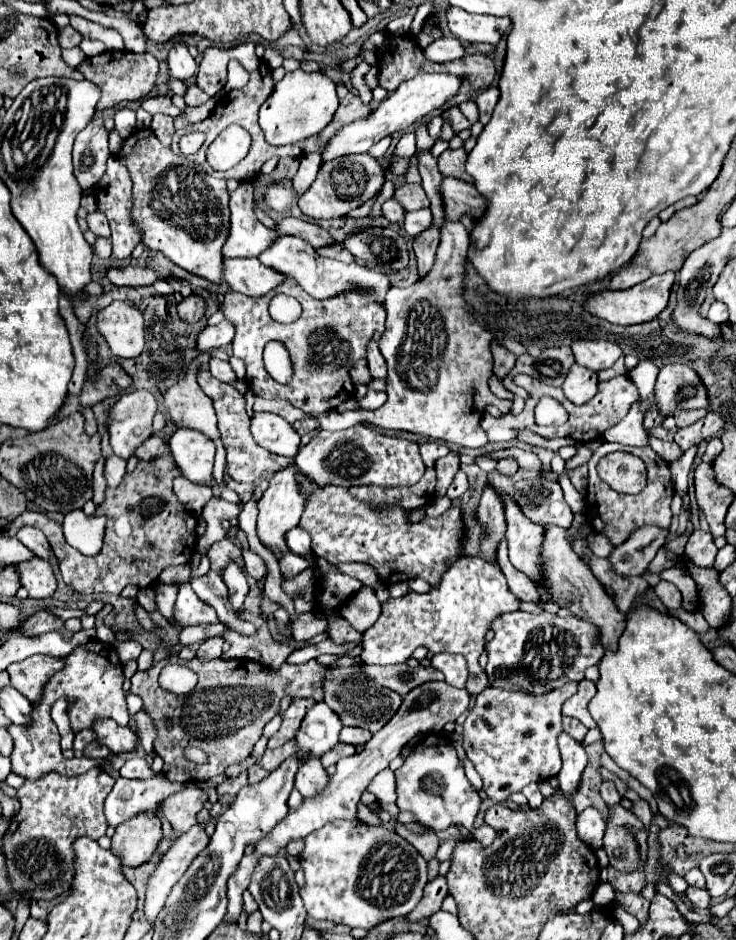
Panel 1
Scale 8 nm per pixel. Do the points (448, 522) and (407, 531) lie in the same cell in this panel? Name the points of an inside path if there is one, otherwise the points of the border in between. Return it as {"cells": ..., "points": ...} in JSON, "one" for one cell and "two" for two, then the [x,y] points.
{"cells":"one","points":[[441,541]]}

